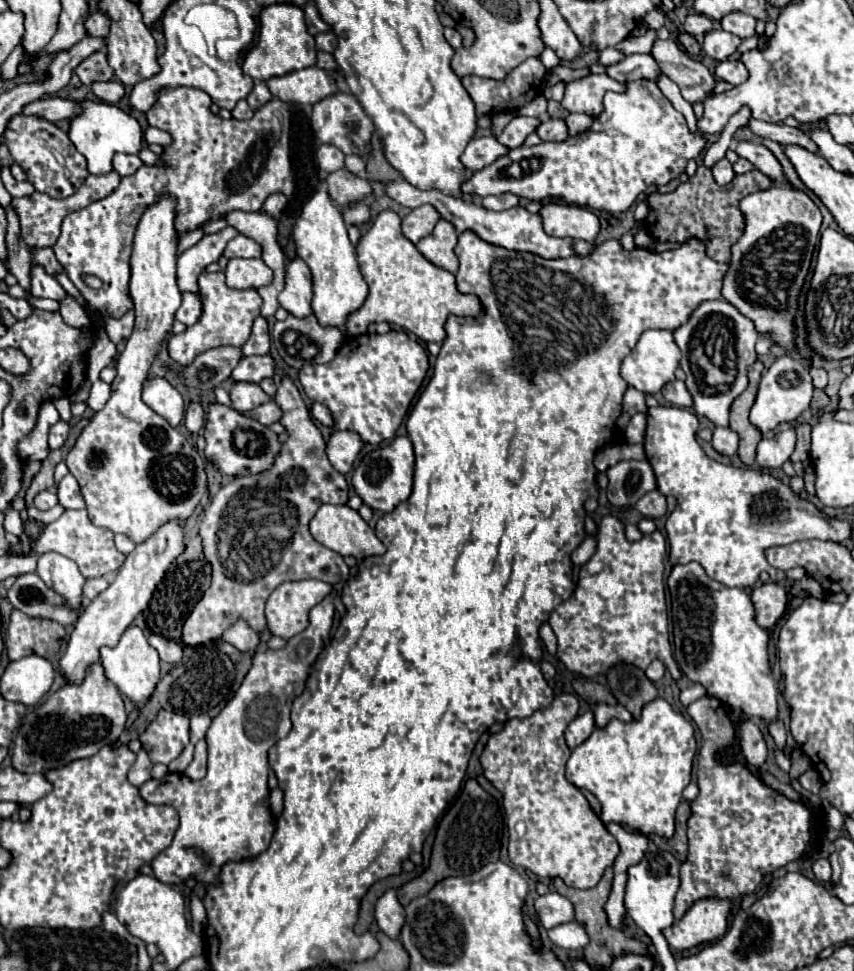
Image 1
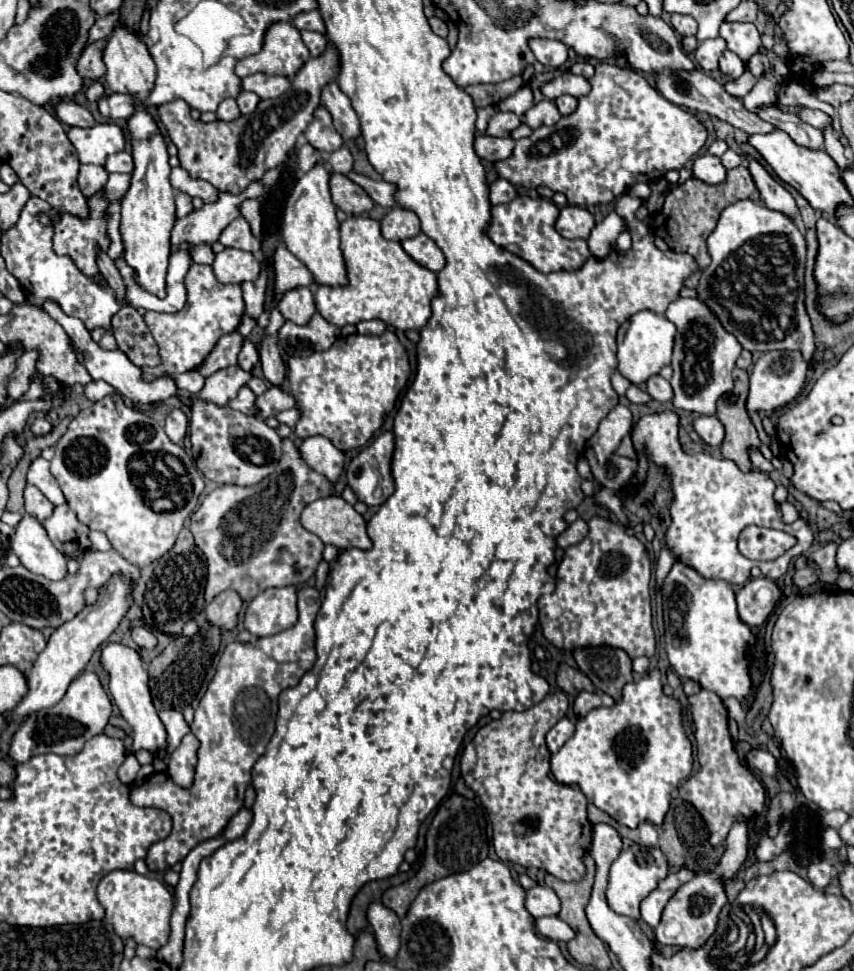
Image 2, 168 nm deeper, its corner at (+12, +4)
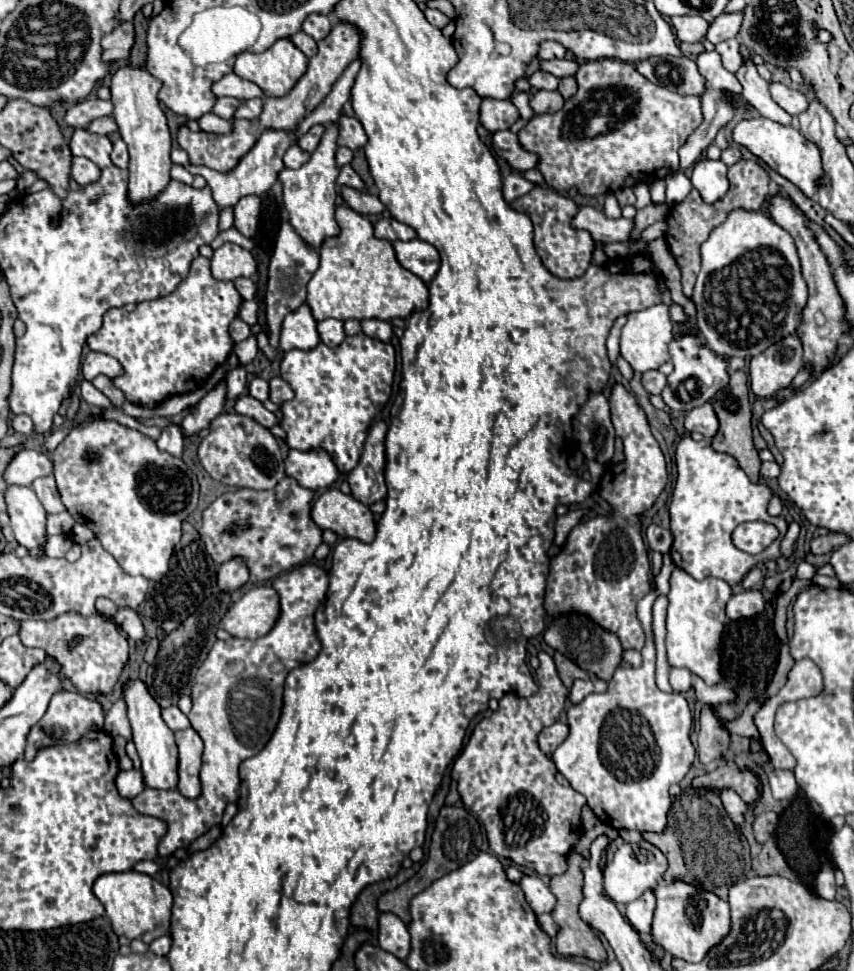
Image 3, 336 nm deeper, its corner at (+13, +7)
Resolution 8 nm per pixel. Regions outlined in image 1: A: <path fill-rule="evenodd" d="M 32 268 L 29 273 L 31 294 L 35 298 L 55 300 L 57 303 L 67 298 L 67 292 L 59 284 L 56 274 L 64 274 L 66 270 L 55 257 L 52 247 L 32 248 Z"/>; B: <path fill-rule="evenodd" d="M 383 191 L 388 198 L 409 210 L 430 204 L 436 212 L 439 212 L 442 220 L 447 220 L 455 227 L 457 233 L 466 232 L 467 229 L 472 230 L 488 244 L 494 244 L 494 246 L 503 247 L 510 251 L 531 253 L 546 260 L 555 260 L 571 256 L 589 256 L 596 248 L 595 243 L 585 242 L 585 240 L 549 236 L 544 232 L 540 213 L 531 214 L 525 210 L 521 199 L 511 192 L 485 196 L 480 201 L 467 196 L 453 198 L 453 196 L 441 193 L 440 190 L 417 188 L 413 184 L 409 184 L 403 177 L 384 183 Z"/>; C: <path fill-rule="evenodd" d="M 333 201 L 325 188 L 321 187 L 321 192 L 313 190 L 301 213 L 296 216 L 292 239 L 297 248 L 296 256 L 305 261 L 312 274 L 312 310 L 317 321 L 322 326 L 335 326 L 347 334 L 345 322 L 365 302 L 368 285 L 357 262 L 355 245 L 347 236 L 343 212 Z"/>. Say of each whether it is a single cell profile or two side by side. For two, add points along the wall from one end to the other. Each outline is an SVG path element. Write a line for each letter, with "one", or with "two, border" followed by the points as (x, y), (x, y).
A: two, border (33, 264), (39, 264), (55, 277)
B: two, border (480, 201), (486, 208), (494, 210), (502, 210), (522, 203)
C: one

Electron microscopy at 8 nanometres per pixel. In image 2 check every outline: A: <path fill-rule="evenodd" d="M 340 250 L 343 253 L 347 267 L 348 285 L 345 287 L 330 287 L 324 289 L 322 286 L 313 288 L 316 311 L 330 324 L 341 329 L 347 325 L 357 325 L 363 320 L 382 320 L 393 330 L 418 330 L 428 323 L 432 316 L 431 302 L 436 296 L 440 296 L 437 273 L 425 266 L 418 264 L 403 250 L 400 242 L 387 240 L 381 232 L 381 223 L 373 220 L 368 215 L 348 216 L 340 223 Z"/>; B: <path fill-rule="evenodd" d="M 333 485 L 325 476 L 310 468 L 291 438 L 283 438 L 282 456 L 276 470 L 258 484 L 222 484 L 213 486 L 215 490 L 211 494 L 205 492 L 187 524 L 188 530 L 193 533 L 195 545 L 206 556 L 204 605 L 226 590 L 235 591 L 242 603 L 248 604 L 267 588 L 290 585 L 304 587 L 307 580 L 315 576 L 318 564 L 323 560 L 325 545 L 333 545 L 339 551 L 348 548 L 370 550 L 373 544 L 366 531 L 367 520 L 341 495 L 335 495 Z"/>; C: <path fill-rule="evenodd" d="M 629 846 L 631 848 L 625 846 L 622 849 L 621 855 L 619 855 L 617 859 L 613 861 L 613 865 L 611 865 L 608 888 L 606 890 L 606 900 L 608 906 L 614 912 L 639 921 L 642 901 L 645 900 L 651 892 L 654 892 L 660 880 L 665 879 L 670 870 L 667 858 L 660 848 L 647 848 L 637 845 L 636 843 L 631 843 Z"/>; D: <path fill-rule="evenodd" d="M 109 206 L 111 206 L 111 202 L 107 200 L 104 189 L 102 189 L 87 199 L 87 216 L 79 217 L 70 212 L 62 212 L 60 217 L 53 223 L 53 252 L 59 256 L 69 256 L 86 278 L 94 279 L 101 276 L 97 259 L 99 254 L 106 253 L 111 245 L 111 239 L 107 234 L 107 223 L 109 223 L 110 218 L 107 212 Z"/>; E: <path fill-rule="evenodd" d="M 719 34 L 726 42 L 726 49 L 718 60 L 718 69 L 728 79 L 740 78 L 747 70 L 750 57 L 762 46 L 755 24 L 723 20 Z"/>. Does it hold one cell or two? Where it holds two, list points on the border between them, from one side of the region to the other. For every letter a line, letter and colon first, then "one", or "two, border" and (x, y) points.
A: one
B: two, border (334, 495), (331, 494), (311, 501), (301, 511), (299, 517), (300, 523), (325, 544)
C: one
D: one
E: two, border (726, 49), (728, 48), (733, 51), (746, 64)

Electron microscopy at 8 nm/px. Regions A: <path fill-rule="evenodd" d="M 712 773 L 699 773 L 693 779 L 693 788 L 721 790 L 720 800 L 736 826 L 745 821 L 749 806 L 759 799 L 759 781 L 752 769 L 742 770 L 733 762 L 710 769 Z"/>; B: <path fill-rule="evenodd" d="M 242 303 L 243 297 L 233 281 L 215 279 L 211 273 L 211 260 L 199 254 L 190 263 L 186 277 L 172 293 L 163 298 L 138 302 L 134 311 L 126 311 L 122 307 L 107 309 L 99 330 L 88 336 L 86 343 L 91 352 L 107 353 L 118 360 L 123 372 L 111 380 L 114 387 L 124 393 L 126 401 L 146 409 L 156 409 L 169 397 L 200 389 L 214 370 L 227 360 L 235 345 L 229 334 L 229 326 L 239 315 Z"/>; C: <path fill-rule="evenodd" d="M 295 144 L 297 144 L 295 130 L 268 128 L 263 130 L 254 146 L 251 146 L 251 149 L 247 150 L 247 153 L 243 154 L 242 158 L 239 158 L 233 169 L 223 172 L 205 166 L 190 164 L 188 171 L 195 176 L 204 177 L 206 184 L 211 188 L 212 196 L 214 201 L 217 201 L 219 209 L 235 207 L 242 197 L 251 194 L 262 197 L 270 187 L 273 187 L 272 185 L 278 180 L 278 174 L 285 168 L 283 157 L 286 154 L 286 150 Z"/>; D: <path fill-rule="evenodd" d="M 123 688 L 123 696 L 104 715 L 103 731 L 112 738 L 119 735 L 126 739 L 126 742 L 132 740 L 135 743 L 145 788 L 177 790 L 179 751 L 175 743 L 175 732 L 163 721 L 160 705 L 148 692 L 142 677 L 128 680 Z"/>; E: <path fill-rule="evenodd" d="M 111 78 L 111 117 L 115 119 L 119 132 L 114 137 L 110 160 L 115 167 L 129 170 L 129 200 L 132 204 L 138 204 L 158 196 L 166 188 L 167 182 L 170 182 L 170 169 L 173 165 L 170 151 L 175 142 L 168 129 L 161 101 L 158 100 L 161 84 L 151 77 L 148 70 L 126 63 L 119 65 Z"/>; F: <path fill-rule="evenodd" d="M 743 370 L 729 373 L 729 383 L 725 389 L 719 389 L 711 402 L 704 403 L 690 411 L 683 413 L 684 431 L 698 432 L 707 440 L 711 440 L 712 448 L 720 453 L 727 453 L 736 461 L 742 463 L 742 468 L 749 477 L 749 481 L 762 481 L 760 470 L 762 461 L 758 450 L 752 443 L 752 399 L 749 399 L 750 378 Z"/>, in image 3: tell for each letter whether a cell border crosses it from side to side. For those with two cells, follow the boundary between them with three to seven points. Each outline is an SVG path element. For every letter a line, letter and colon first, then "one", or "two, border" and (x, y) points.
A: two, border (721, 790), (727, 787), (731, 788), (749, 805)
B: one
C: one
D: two, border (123, 696), (127, 718), (132, 739)
E: two, border (117, 136), (122, 139), (127, 148), (127, 168)
F: two, border (711, 401), (718, 422), (718, 428), (712, 439)

